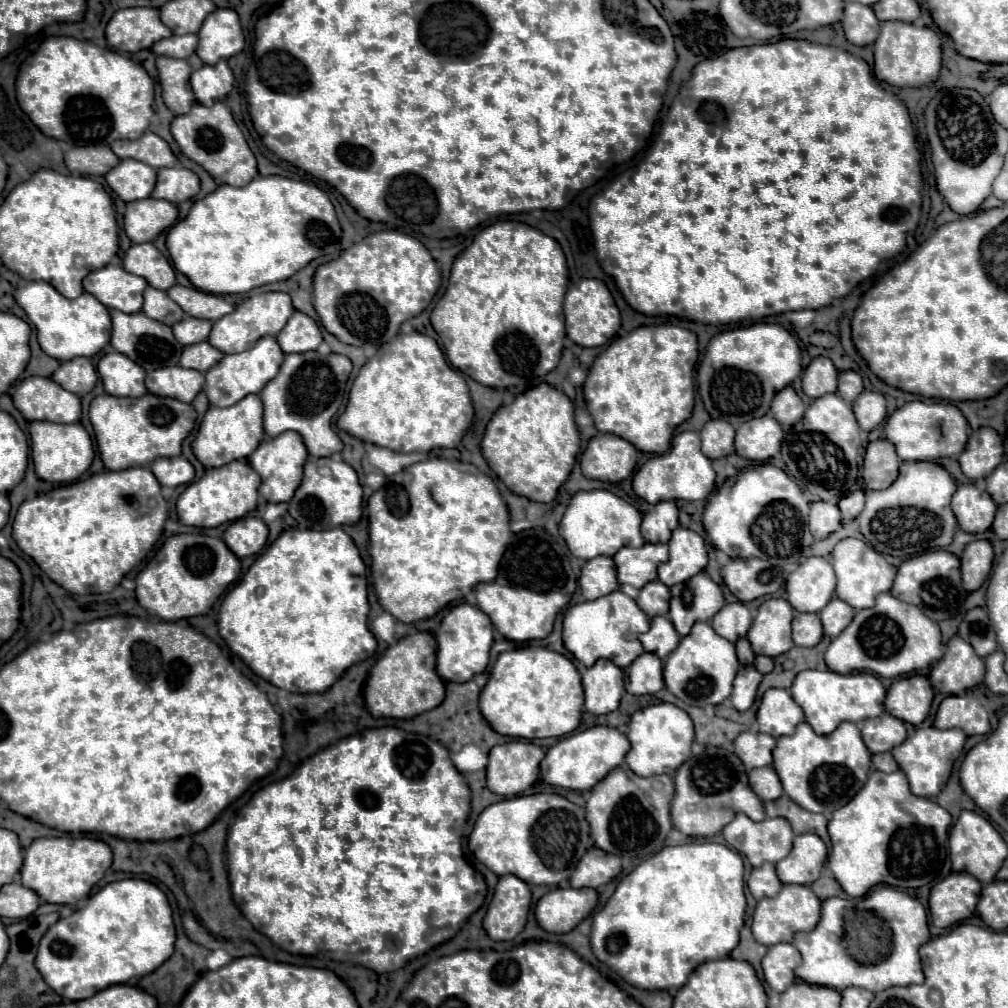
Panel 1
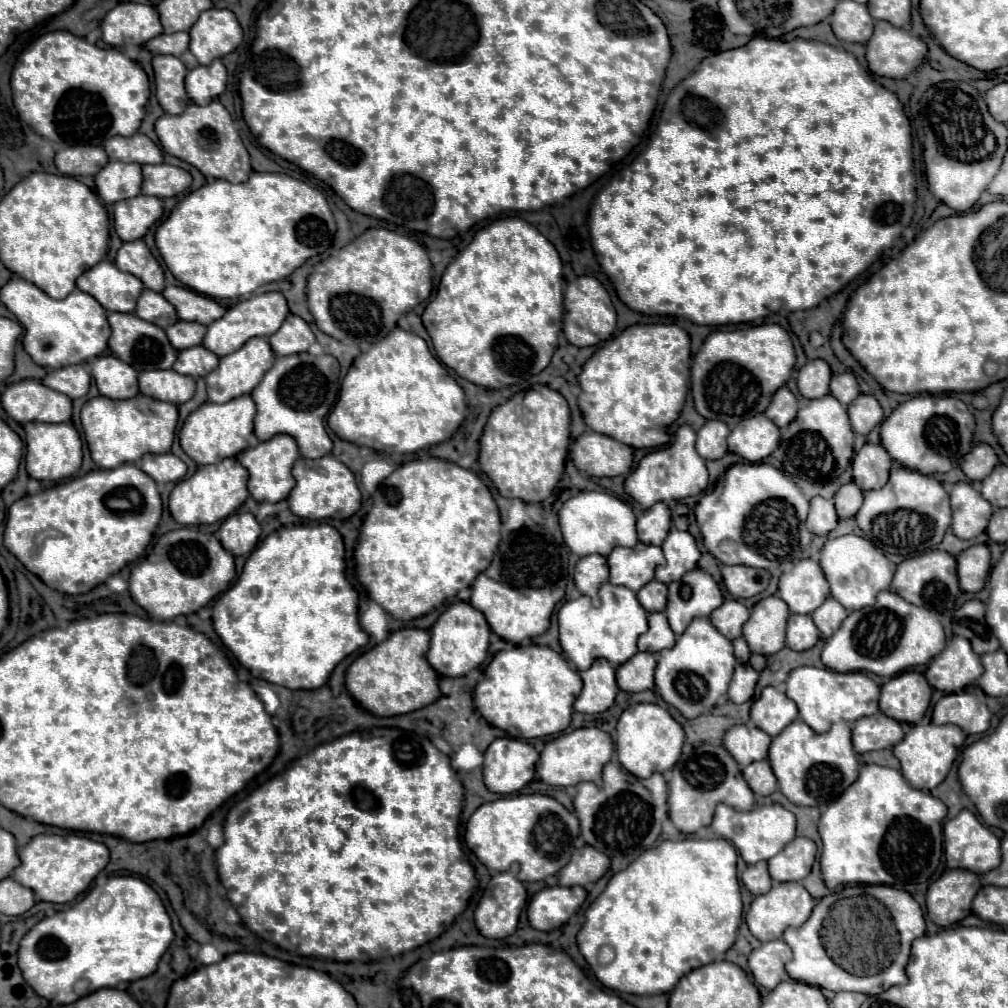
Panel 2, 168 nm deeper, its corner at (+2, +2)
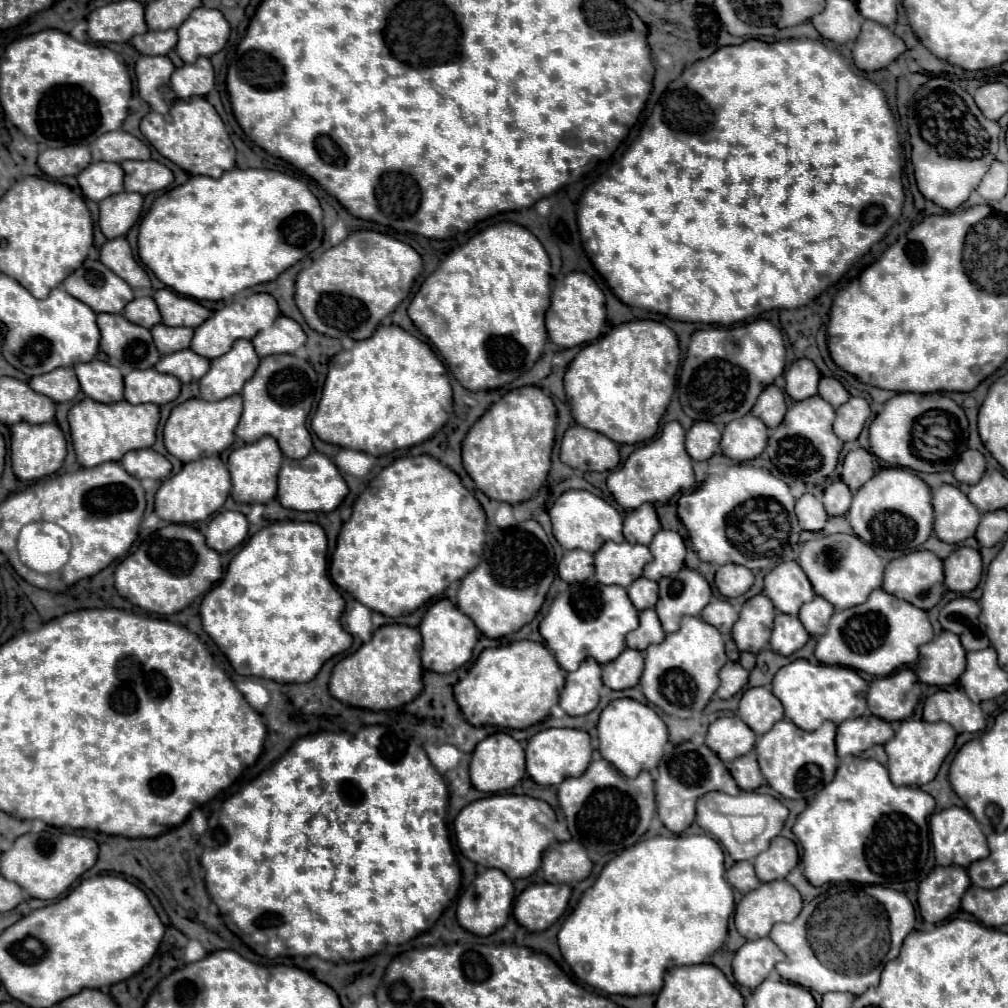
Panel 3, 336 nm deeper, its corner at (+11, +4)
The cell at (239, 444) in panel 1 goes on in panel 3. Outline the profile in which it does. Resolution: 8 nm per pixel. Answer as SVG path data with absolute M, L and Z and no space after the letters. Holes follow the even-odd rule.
M231 395L221 401L213 401L213 403L205 399L189 399L171 411L171 417L167 419L165 429L163 429L165 447L171 455L175 455L183 463L217 455L225 451L227 447L231 447L239 417L241 417L241 397L239 395Z

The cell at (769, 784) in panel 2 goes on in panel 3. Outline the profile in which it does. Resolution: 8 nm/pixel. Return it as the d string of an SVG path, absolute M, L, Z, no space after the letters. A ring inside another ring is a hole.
M755 751L731 761L727 767L743 791L755 791L757 787L763 785L763 777L761 777L761 771L757 765Z

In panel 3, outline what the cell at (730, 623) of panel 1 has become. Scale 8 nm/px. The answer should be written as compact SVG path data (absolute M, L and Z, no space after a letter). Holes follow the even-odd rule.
M713 599L713 601L703 609L701 617L703 617L705 623L713 625L719 633L727 635L727 633L731 633L731 627L733 627L733 623L737 621L739 615L737 615L737 611L731 607L729 601Z

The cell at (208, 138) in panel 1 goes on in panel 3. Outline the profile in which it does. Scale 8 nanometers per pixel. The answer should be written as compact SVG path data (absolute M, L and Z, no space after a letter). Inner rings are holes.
M191 97L189 101L177 99L169 115L161 115L155 111L147 113L141 119L141 133L163 157L191 175L221 177L221 173L235 167L235 147L231 143L231 137L219 113L211 103L207 103L205 97Z

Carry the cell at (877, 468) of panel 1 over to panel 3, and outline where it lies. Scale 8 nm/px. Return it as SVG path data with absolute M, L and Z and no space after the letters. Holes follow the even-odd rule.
M853 449L845 455L841 479L847 483L851 493L861 489L865 481L869 481L875 475L875 457L865 449Z

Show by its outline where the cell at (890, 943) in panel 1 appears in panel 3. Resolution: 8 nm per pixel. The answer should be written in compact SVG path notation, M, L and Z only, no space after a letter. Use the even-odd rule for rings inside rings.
M855 885L845 891L829 893L823 897L819 895L819 899L815 897L815 901L805 903L803 911L795 921L773 925L769 937L787 955L787 961L777 965L777 971L783 979L819 993L849 991L861 995L869 987L879 985L879 975L883 965L899 955L901 943L913 931L913 927L915 927L915 909L903 893L889 887Z

